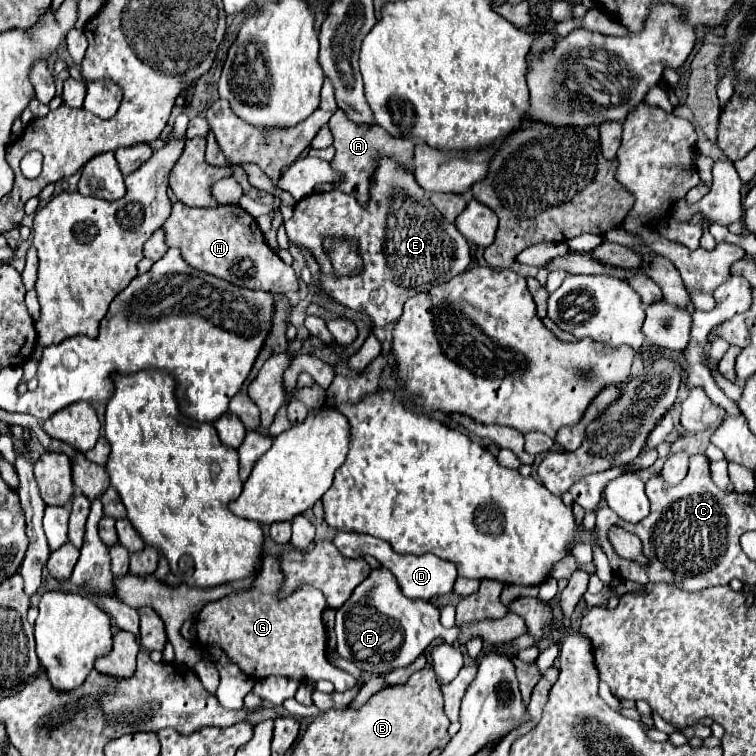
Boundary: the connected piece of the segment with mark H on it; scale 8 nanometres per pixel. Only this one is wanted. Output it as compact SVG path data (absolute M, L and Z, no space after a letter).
M181 202L173 204L171 216L163 224L167 244L179 248L183 260L207 274L223 278L235 286L265 290L271 294L287 294L299 290L299 278L291 266L287 266L275 250L267 244L255 218L241 206L217 206L217 208L189 208Z

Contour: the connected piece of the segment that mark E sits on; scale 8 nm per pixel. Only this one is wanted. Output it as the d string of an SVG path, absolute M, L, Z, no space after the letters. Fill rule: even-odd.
M381 158L377 164L371 202L367 206L359 206L353 196L339 190L313 192L297 202L293 218L285 222L285 228L289 240L309 250L319 264L321 288L339 304L365 312L375 326L395 322L411 296L435 288L435 276L437 284L445 284L471 262L467 240L435 212L435 206L425 196L425 190L419 188L415 176L403 172L389 158ZM325 238L355 240L363 258L363 270L351 276L337 276L323 248Z

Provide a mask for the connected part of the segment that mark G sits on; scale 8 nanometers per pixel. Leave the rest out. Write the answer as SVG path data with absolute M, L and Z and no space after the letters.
M267 554L263 558L263 566L259 576L255 576L255 580L251 582L249 588L239 590L239 592L231 592L221 600L209 602L201 608L201 612L197 614L197 644L199 646L217 646L225 652L225 656L235 662L239 666L239 670L243 670L247 676L259 680L259 678L267 678L267 676L285 676L291 680L329 680L335 686L335 692L347 692L359 686L359 680L355 680L351 674L335 668L329 664L327 660L327 632L325 632L325 624L321 620L321 612L325 610L325 596L309 586L303 584L297 590L293 590L289 596L279 596L283 582L285 582L285 574L279 566L279 556L271 556Z

